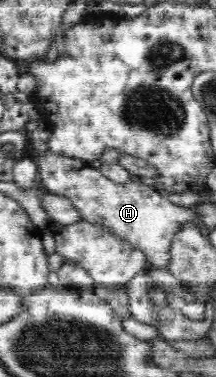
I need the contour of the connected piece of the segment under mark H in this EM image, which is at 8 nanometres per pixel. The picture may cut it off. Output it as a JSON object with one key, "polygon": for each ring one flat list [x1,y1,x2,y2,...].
{"polygon":[[47,151,38,155,35,161,38,181,46,193,71,200,73,207,81,213,82,221,101,225,117,238,129,242,133,249,145,254,149,266,166,269,173,237,184,224,191,223,199,217,194,211,194,206,186,208,174,205,153,186,131,181,117,184,106,179,98,169,79,163,74,158]]}

